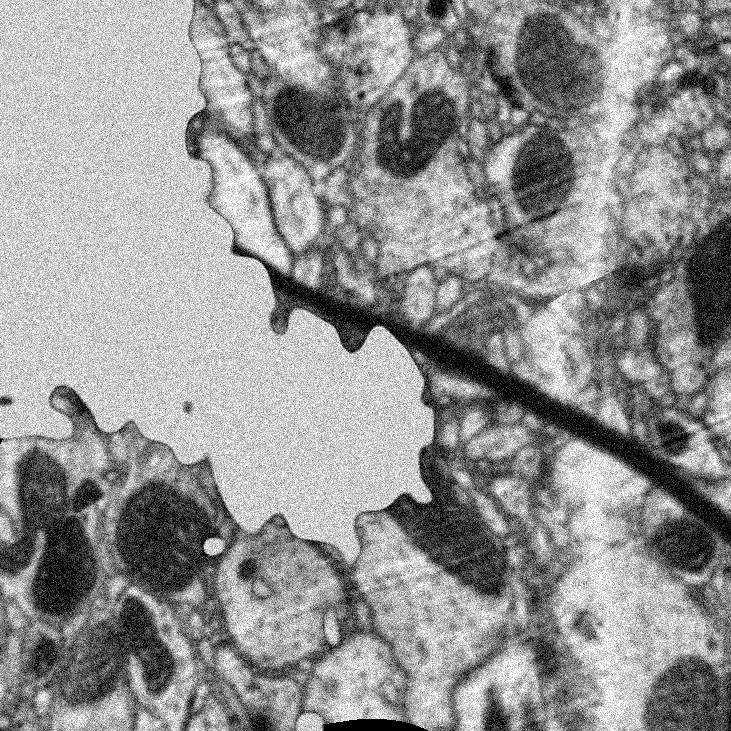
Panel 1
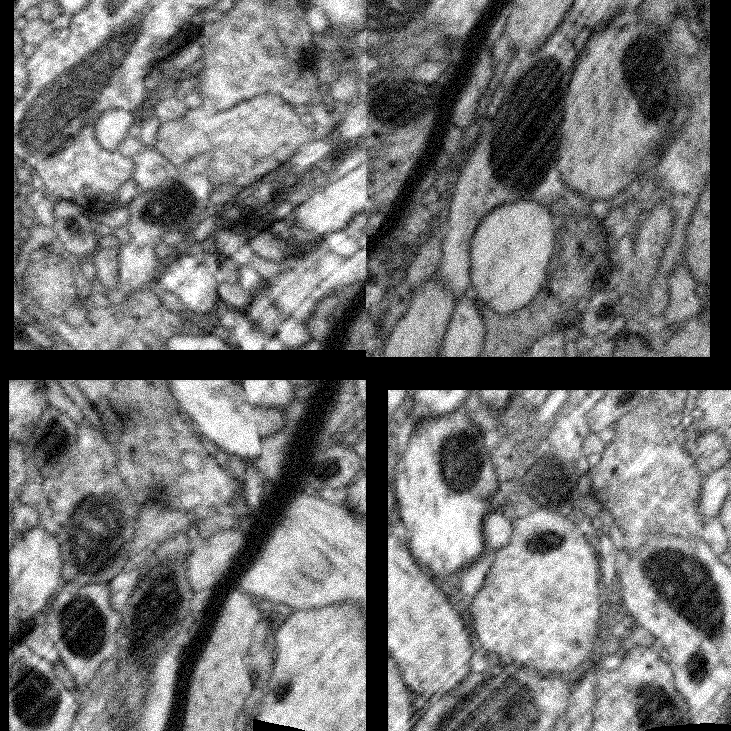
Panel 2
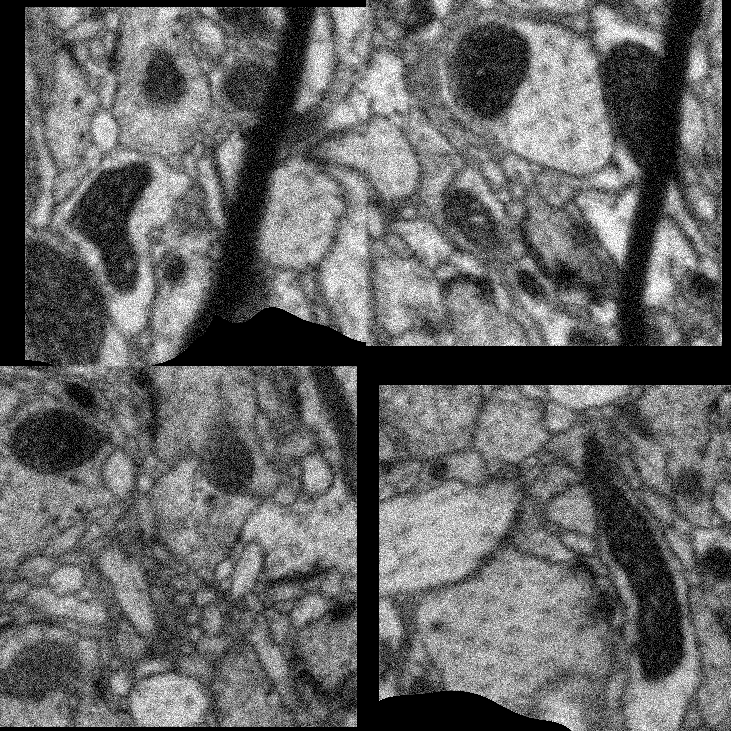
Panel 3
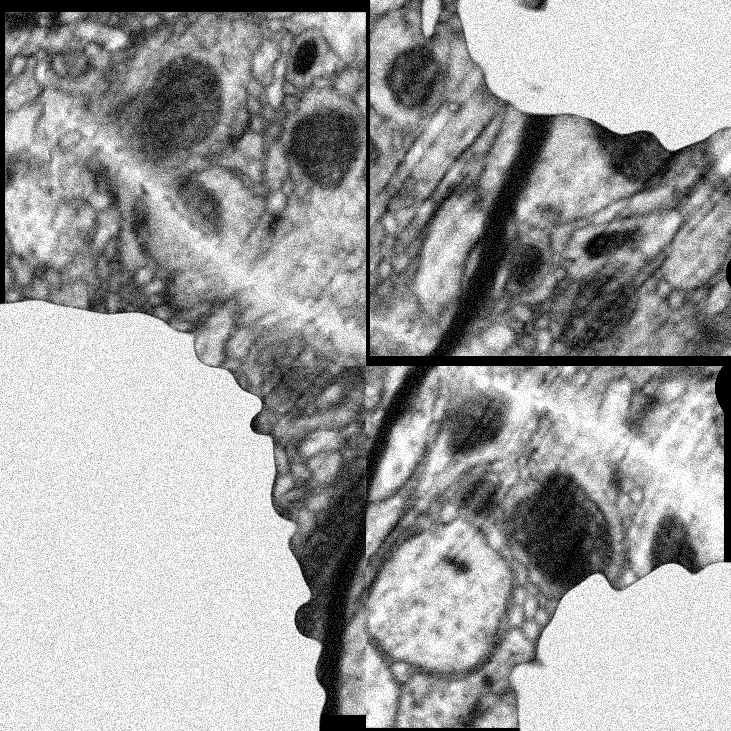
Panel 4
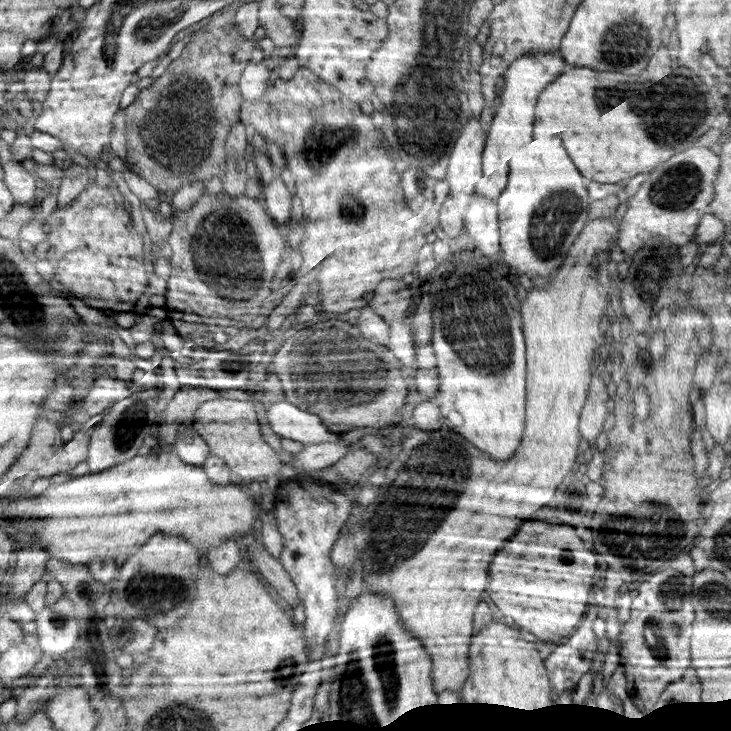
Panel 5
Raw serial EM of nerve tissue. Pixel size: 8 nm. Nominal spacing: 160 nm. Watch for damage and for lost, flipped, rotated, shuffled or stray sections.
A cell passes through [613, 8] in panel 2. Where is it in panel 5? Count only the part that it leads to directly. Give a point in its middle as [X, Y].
[618, 29]

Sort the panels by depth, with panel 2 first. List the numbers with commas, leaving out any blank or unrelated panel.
2, 3, 4, 1, 5

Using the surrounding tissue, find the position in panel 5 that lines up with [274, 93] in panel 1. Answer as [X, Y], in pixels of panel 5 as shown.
[454, 83]

